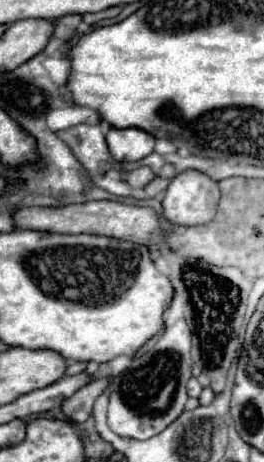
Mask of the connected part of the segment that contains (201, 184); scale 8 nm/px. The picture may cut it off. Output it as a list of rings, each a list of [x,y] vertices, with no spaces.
[[[184,171],[170,181],[162,199],[162,215],[174,225],[204,225],[212,221],[218,199],[216,181],[200,171]]]

